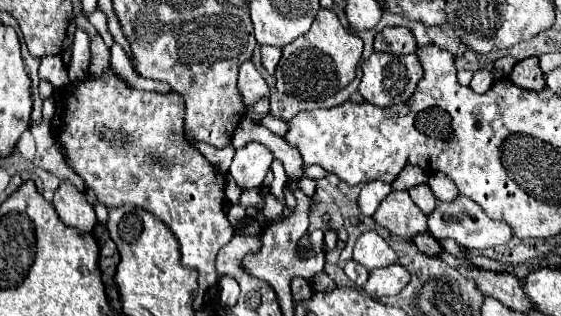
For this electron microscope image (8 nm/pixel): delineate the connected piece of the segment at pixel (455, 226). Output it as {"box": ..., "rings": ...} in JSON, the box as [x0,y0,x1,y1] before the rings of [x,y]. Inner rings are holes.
{"box":[429,195,513,249],"rings":[[[461,195],[453,203],[441,203],[439,201],[437,209],[429,215],[429,233],[437,239],[447,239],[447,237],[455,239],[465,249],[489,249],[489,247],[495,247],[495,245],[503,245],[513,235],[509,225],[489,219],[477,203],[473,203],[473,201],[469,201],[467,197],[461,197]]]}

